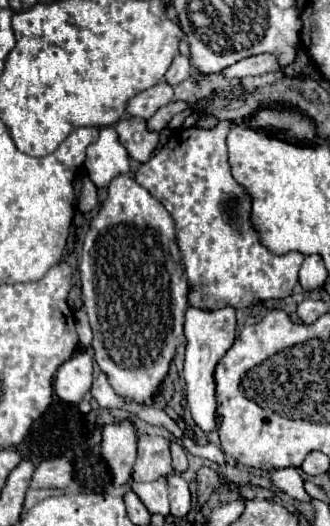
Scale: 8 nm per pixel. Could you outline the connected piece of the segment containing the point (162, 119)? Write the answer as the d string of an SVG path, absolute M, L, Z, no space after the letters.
M170 102L168 106L160 108L152 118L146 120L148 130L152 130L152 132L160 132L162 128L166 128L166 124L170 122L170 118L172 118L174 114L178 114L178 112L186 110L186 108L194 108L194 106L190 106L190 104L186 104L186 102Z

